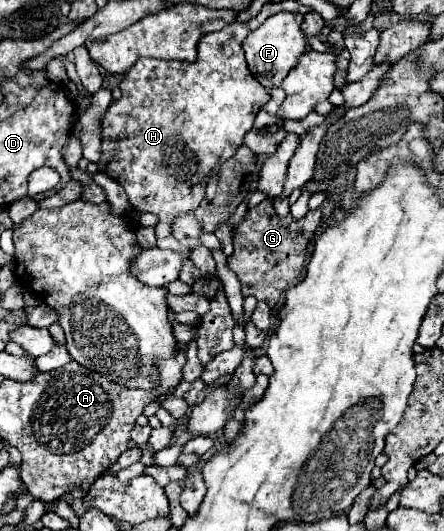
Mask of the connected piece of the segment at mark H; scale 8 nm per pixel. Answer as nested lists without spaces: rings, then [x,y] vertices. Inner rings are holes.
[[[233,22],[219,32],[201,36],[197,44],[199,54],[193,64],[183,64],[179,60],[139,58],[119,82],[121,98],[107,108],[101,120],[101,160],[105,164],[99,164],[99,172],[117,180],[137,210],[153,212],[159,218],[155,226],[159,248],[189,254],[189,250],[185,250],[171,234],[175,218],[199,206],[205,196],[205,182],[209,180],[209,174],[213,174],[221,162],[235,154],[243,142],[243,136],[251,130],[259,108],[269,100],[269,92],[265,92],[265,88],[249,74],[243,56],[241,42],[249,32],[251,30],[245,22]]]

